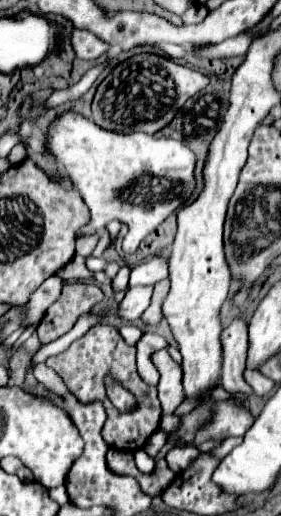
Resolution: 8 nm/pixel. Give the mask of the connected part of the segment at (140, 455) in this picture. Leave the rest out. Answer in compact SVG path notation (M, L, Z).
M143 449L134 452L134 459L137 468L145 473L151 473L155 466L155 460L151 458Z

